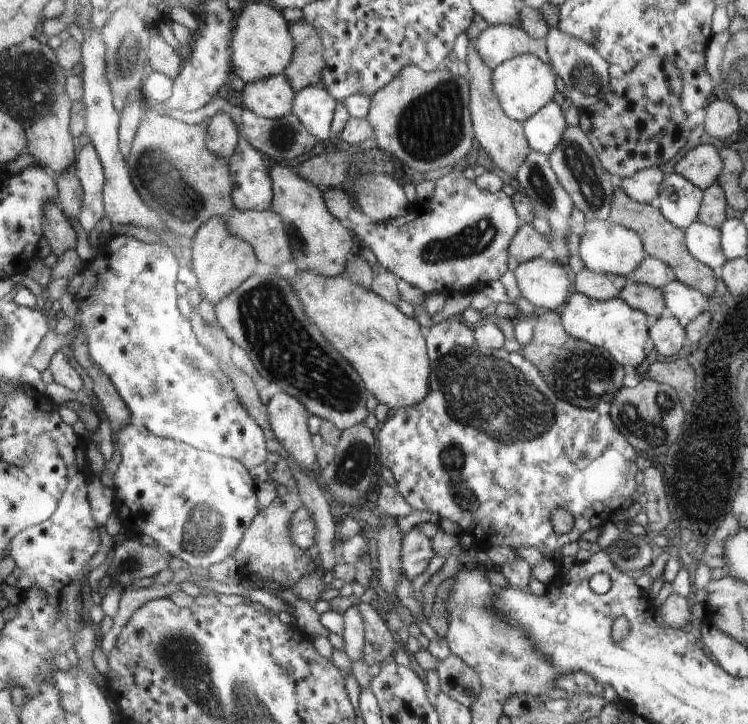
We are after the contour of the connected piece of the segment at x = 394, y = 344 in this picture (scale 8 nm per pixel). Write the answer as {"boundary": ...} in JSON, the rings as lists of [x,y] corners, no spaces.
{"boundary":[[[297,270],[292,276],[294,290],[302,294],[302,302],[306,302],[306,310],[310,310],[310,318],[326,330],[326,338],[342,350],[343,356],[357,370],[365,383],[366,390],[392,410],[416,406],[422,402],[429,392],[429,373],[432,369],[429,362],[428,344],[420,332],[420,325],[415,318],[402,314],[398,308],[392,306],[386,299],[374,294],[371,288],[356,286],[343,272],[339,276],[322,277],[312,270]]]}

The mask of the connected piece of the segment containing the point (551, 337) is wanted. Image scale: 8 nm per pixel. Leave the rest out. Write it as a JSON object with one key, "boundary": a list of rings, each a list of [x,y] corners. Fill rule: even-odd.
{"boundary":[[[540,311],[533,321],[532,342],[518,352],[542,372],[542,378],[556,394],[583,409],[596,409],[603,400],[610,403],[622,386],[624,368],[609,351],[570,335],[562,326],[559,311]]]}

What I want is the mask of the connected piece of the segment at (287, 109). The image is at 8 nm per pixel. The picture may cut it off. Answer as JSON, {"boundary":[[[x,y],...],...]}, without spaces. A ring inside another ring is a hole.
{"boundary":[[[283,74],[245,85],[237,95],[238,103],[256,116],[278,120],[292,112],[296,92]]]}

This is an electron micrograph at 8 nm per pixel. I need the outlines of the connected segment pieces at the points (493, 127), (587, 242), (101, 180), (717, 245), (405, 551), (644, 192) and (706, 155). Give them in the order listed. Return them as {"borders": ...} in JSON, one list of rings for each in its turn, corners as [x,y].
{"borders":[[[[474,39],[470,41],[470,52],[466,58],[466,64],[469,73],[472,76],[470,80],[470,98],[473,108],[473,129],[476,140],[480,142],[482,148],[488,152],[494,164],[504,170],[508,176],[516,177],[516,172],[521,168],[522,162],[525,162],[526,156],[530,153],[529,141],[525,137],[524,124],[520,121],[510,118],[505,113],[504,108],[494,94],[493,88],[493,70],[486,66],[482,60],[482,54],[476,52],[474,48]]],[[[609,220],[586,221],[579,228],[579,236],[580,246],[578,248],[580,250],[578,250],[578,255],[584,262],[584,266],[592,272],[628,278],[645,261],[646,252],[640,236],[629,228],[615,225]]],[[[90,143],[81,149],[76,161],[78,176],[84,185],[84,212],[79,220],[89,233],[94,228],[98,228],[102,218],[107,216],[105,188],[108,178],[94,144]]],[[[696,221],[684,232],[689,253],[698,259],[698,262],[706,263],[706,266],[712,266],[714,270],[720,270],[725,265],[728,259],[722,250],[719,229]]],[[[409,526],[408,532],[402,536],[401,570],[406,577],[414,578],[426,570],[430,558],[434,556],[431,539],[419,531],[418,526]]],[[[650,167],[639,170],[634,176],[622,178],[619,188],[634,199],[634,202],[650,204],[658,196],[662,180],[662,170]]],[[[698,145],[688,150],[674,166],[673,172],[706,190],[721,176],[724,163],[718,150],[712,145]]]]}

